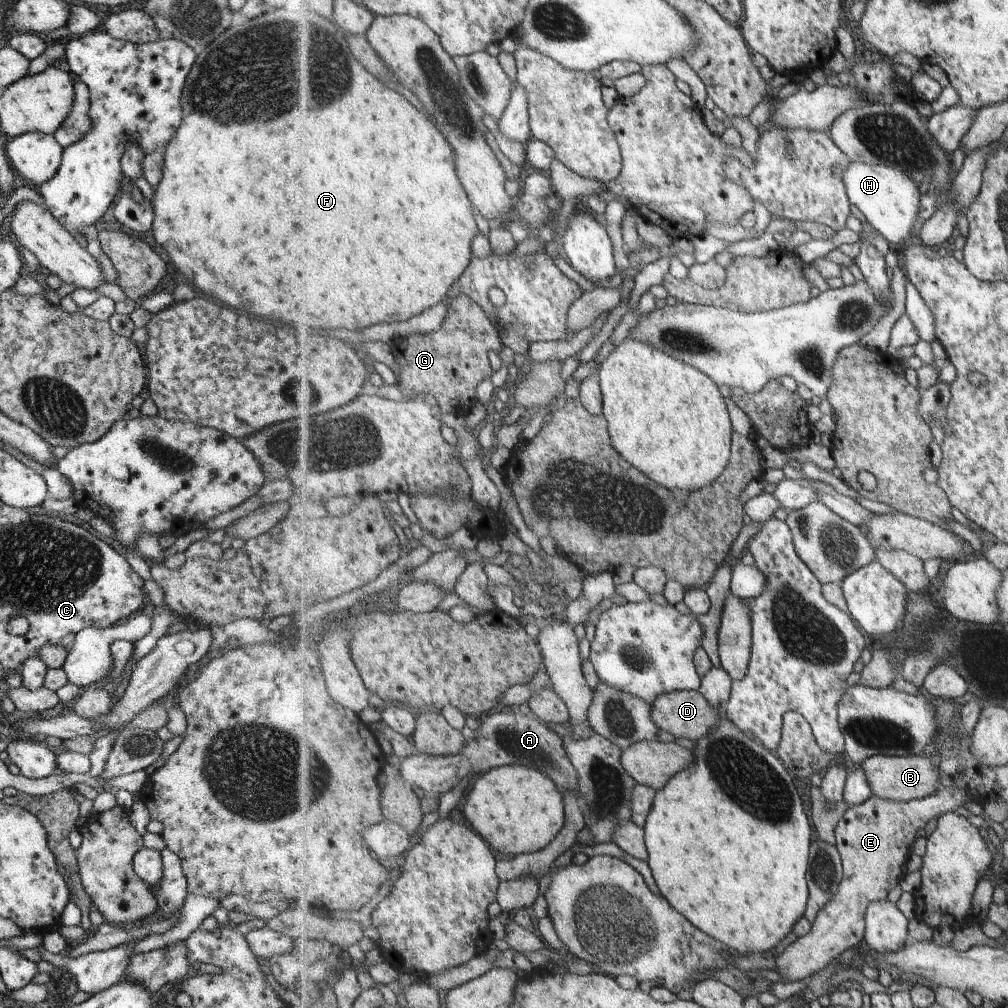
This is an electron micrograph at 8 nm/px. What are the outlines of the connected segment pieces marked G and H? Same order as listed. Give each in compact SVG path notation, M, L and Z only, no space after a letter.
M461 295L457 297L453 303L449 306L449 310L447 316L445 317L443 326L439 330L427 333L427 334L412 334L408 337L405 337L405 340L401 340L401 344L397 346L399 348L399 360L403 360L403 373L401 374L401 367L399 365L395 365L399 368L399 388L402 390L402 395L405 397L414 397L426 395L427 393L435 395L438 400L439 406L442 408L444 414L453 413L454 415L463 415L466 416L471 412L471 408L477 404L477 386L485 380L485 378L489 378L493 376L493 368L489 367L489 350L493 350L497 352L499 348L501 348L501 338L499 337L499 329L495 328L493 324L491 324L491 320L487 318L487 313L485 309L477 304L469 295Z
M853 161L845 171L844 183L852 204L864 215L868 224L889 242L908 242L912 239L912 233L916 234L925 191L909 173L887 165Z

